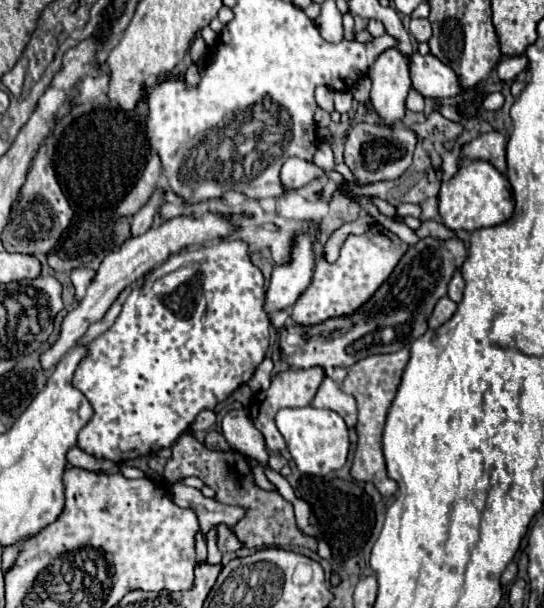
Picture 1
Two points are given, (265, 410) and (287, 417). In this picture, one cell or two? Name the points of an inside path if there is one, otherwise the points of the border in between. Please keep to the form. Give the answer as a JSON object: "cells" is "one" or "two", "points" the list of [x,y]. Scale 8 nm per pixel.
{"cells":"two","points":[[286,448],[285,439],[283,438],[283,435],[278,431],[276,425],[276,413],[281,408],[303,407],[310,405]]}

